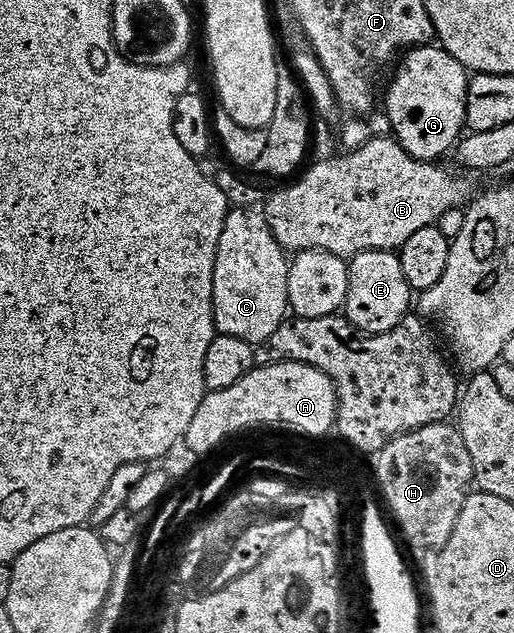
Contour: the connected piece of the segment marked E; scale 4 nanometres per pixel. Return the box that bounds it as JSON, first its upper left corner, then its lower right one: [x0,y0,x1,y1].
[344,251,412,335]

